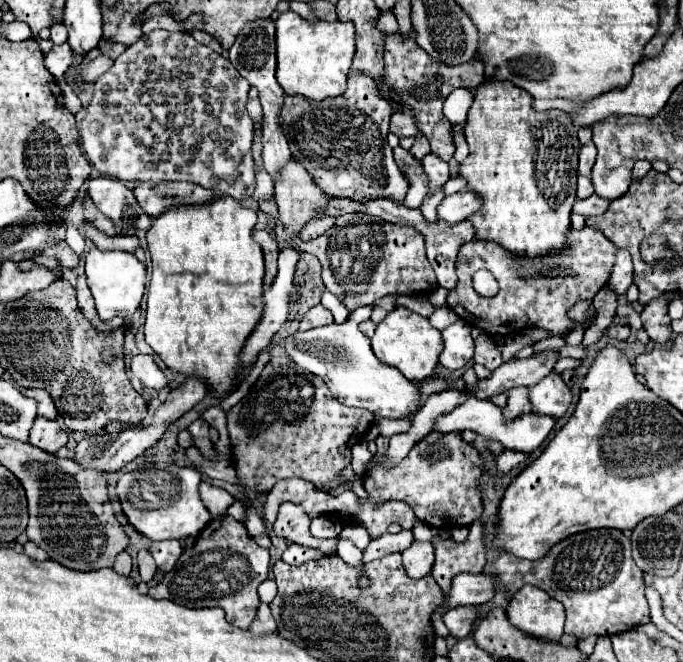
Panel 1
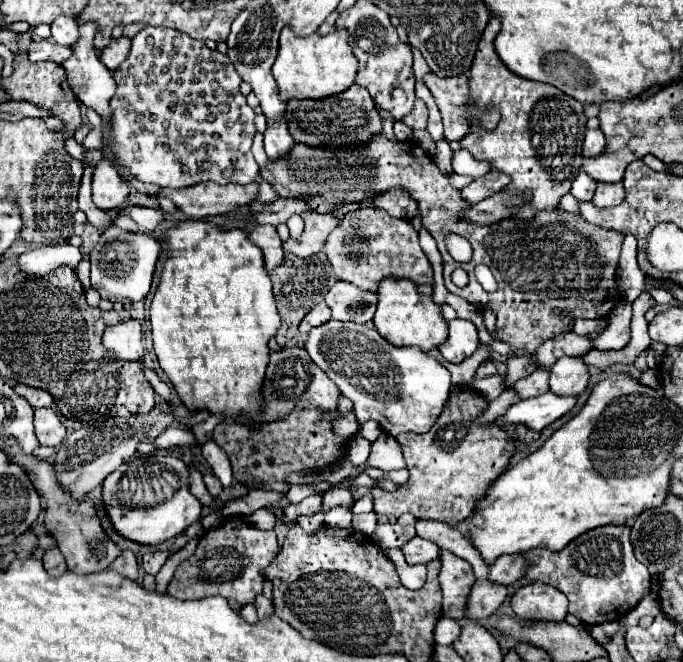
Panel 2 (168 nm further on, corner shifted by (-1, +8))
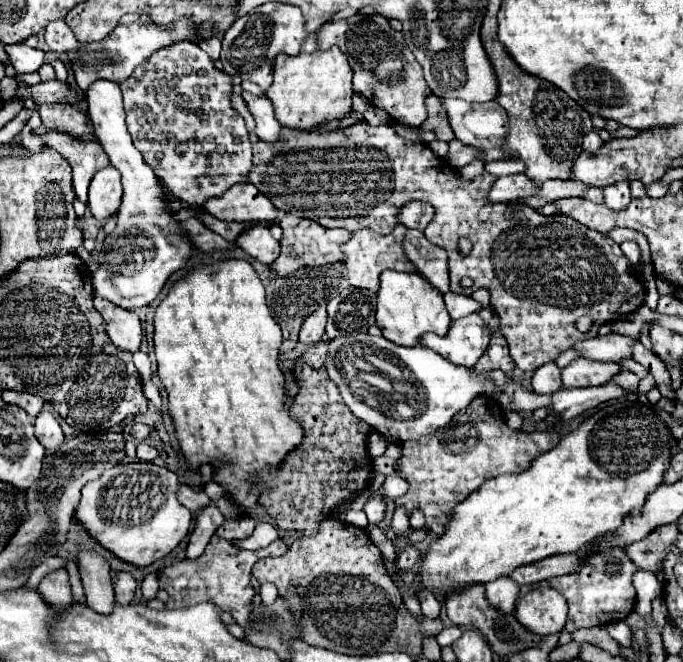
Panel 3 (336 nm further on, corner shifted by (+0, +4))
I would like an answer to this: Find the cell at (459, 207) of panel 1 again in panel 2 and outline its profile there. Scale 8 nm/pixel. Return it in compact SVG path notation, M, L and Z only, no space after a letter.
M491 171L479 179L475 179L471 185L467 185L461 195L467 203L479 203L499 191L503 191L505 187L509 185L509 177L507 175L501 175L501 171Z

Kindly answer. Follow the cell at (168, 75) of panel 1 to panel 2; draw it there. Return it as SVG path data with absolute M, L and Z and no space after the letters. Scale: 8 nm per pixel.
M145 27L133 39L127 61L113 71L113 77L117 81L117 93L111 99L113 119L107 127L107 147L113 151L117 163L131 171L133 177L143 183L169 189L193 187L203 181L213 181L219 185L245 185L257 179L259 165L251 153L255 111L241 95L241 77L233 63L229 63L227 55L209 49L203 41L197 41L185 33L161 27Z

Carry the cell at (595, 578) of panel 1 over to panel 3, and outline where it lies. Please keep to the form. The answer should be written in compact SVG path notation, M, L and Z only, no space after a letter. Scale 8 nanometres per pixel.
M596 543L586 545L586 559L576 573L560 575L548 579L550 587L562 593L568 601L568 621L566 631L576 631L580 627L598 627L614 621L626 619L634 611L636 589L632 577L638 567L626 553L626 547L600 547Z

